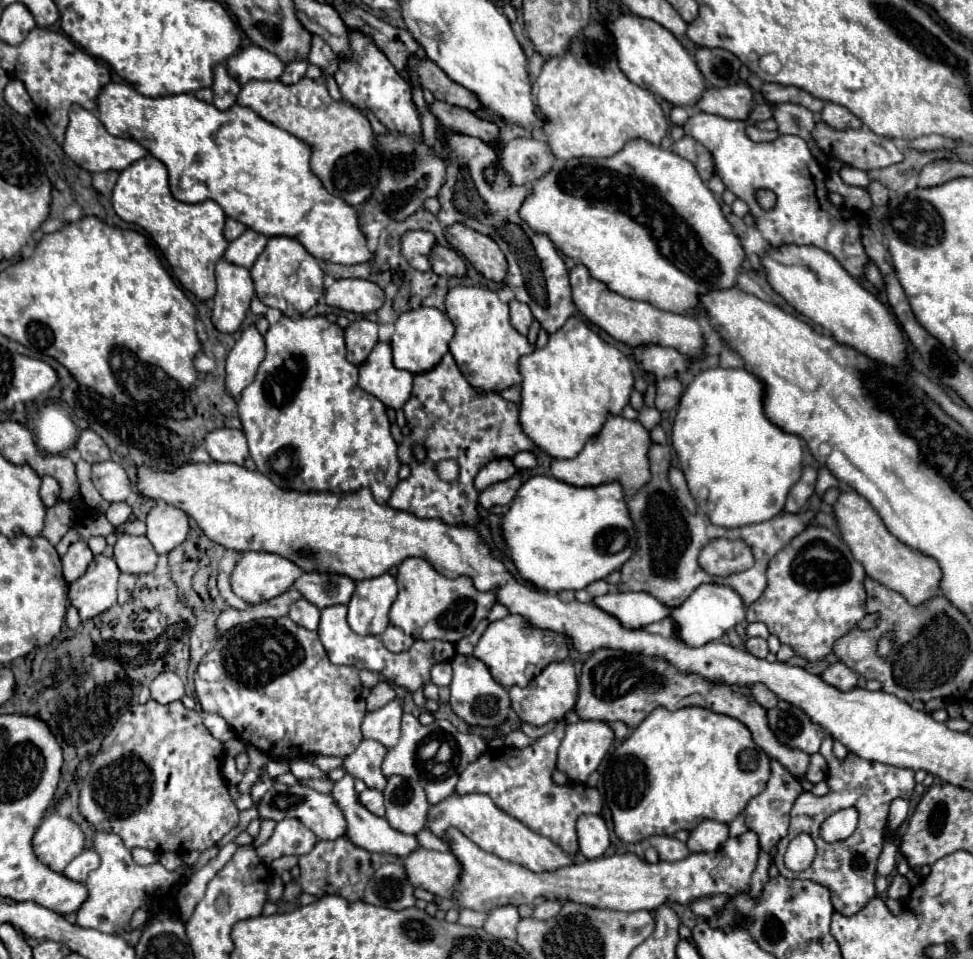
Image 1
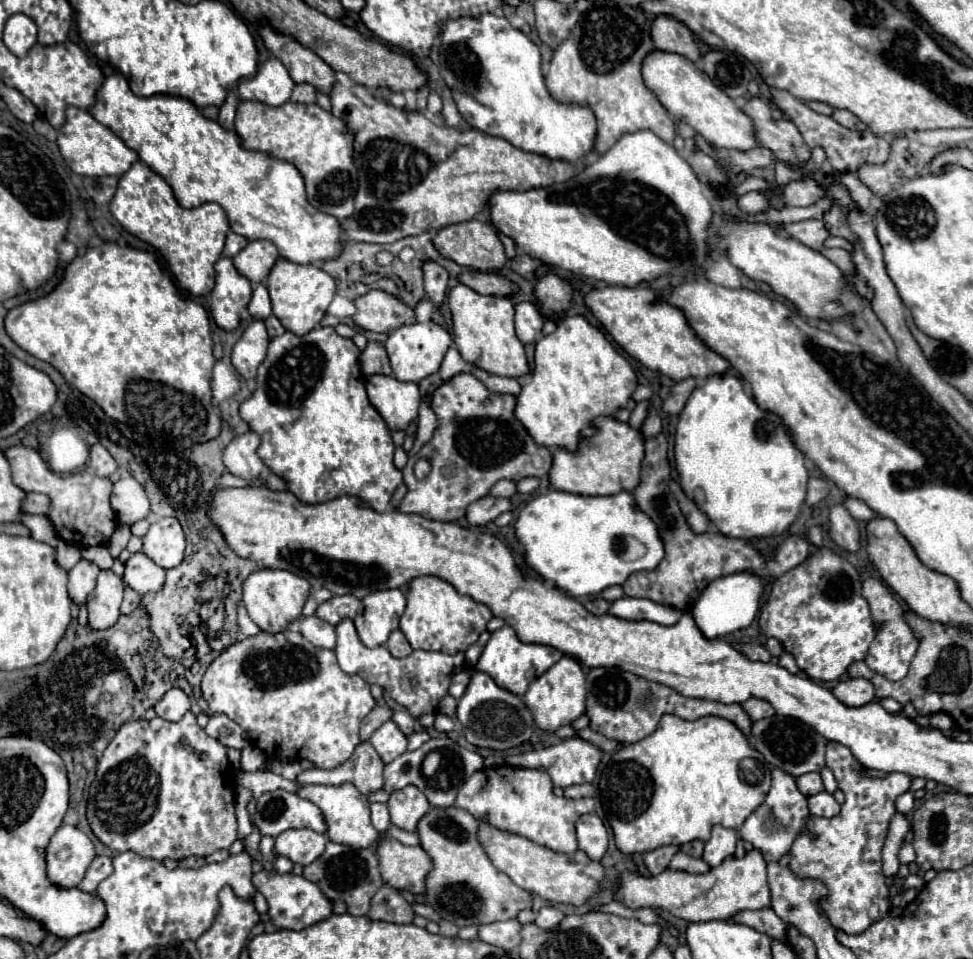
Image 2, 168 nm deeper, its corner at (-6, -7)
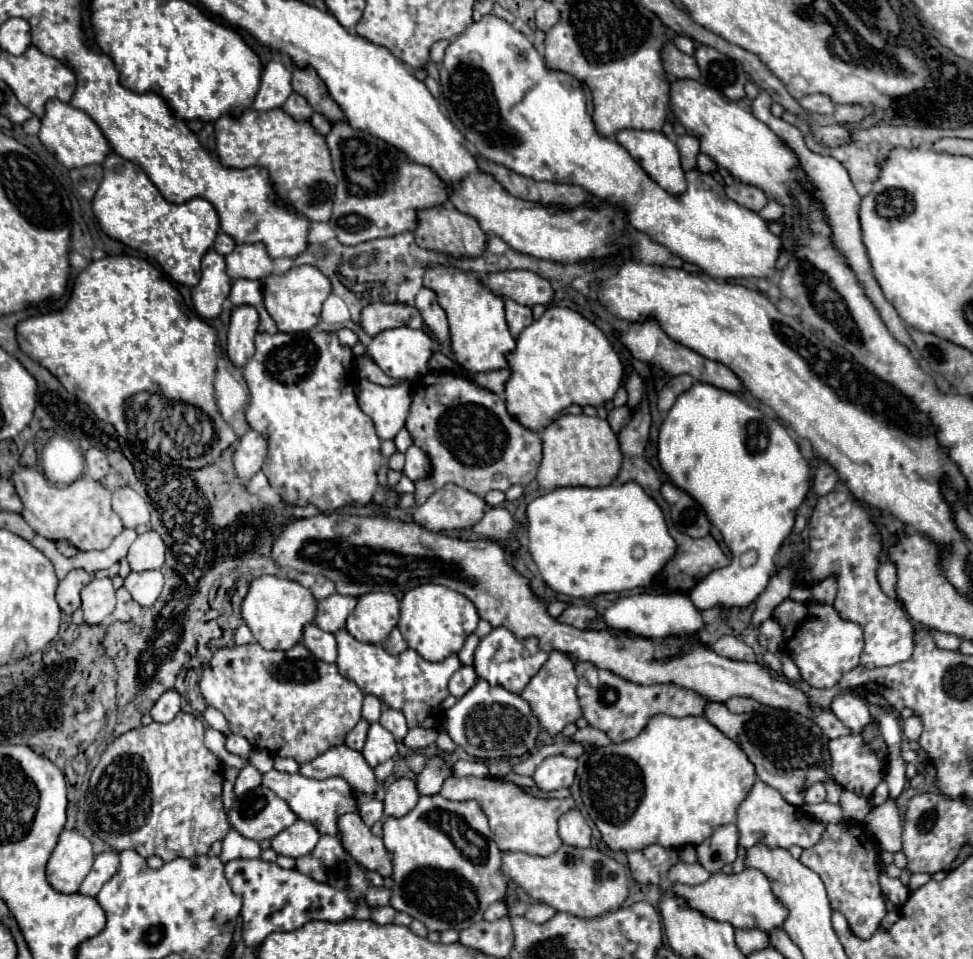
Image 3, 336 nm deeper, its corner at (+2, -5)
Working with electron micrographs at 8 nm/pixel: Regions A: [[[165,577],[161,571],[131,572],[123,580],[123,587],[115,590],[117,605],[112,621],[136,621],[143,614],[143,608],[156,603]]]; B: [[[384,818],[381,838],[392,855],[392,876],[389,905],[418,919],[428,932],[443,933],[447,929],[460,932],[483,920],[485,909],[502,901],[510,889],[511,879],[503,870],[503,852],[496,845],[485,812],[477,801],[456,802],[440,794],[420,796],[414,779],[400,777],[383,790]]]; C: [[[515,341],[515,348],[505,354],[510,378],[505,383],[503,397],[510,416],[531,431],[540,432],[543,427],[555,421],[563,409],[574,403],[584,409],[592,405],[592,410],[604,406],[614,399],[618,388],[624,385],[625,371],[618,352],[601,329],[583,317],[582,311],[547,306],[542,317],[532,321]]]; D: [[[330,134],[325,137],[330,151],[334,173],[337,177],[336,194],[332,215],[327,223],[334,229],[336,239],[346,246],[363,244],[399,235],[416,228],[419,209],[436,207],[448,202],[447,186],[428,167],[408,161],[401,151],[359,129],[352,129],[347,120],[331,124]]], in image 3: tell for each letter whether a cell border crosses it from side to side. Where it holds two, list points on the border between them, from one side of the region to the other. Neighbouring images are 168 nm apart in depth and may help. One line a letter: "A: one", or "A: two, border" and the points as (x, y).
A: two, border (123, 585), (129, 595), (142, 608)
B: two, border (420, 796), (413, 807), (402, 816), (384, 816)
C: one
D: one

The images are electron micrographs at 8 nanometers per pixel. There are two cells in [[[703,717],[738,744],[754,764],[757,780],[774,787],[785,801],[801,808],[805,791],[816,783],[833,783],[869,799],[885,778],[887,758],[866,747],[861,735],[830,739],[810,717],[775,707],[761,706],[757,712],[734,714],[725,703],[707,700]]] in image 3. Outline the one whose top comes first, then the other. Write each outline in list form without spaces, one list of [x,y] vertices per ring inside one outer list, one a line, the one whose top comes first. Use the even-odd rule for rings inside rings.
[[[707,700],[703,717],[738,744],[754,764],[757,780],[774,787],[785,801],[801,808],[805,791],[816,783],[837,784],[831,777],[830,738],[810,717],[775,707],[761,706],[757,712],[734,714],[725,703]]]
[[[845,735],[829,741],[831,777],[838,786],[869,799],[885,778],[887,758],[866,747],[861,735]]]

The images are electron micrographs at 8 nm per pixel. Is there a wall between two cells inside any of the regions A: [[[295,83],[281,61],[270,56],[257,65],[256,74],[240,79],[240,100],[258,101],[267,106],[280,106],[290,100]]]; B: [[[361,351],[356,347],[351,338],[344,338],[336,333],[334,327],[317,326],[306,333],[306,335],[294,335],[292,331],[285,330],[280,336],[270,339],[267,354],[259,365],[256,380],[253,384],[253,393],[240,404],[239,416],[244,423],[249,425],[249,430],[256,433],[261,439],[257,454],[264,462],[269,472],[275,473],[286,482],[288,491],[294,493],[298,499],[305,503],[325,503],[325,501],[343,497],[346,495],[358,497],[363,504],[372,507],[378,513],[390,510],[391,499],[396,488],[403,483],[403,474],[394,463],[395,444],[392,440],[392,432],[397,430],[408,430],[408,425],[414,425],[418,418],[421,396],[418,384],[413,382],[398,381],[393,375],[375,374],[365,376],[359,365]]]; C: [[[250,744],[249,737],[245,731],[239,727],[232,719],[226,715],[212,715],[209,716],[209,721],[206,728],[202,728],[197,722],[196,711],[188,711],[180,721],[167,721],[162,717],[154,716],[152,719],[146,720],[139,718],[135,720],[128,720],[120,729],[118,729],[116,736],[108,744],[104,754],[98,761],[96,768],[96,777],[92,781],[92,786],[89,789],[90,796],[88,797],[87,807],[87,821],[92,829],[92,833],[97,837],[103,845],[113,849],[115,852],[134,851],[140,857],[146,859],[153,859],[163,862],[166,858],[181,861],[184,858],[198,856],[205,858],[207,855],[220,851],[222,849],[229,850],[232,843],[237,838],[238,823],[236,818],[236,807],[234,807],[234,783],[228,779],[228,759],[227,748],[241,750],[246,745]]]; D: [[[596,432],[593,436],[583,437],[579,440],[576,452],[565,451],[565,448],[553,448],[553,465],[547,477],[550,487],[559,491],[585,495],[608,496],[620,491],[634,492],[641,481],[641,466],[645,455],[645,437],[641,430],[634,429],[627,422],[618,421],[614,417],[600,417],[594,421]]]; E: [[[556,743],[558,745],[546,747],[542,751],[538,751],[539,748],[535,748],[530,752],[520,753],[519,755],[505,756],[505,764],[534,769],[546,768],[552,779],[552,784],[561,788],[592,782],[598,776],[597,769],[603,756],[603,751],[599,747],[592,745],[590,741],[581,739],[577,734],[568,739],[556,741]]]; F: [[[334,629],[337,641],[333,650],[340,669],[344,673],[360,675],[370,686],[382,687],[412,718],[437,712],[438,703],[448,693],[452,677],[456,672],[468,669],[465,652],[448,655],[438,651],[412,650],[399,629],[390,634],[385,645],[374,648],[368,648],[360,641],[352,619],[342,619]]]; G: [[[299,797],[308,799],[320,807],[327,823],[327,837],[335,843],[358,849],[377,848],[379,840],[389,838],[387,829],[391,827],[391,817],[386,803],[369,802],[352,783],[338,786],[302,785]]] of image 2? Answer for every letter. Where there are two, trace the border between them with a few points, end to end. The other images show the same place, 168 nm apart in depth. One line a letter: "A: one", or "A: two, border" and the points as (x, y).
A: one
B: two, border (365, 376), (364, 387), (369, 403), (383, 418), (391, 432)
C: two, border (205, 728), (204, 730), (209, 736), (218, 740), (226, 748)
D: one
E: one
F: two, border (385, 645), (396, 657), (406, 656), (412, 652)
G: two, border (371, 803), (370, 821), (380, 831), (386, 831)

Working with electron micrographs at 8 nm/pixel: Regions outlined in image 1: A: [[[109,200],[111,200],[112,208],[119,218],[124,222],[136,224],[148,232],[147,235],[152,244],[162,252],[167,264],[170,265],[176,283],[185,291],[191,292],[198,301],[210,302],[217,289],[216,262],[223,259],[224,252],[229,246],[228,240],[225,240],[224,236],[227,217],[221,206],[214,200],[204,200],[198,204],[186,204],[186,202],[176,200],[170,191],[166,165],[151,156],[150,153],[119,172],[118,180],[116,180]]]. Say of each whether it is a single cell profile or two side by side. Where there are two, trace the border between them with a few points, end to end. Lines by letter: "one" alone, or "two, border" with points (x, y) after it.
A: one

